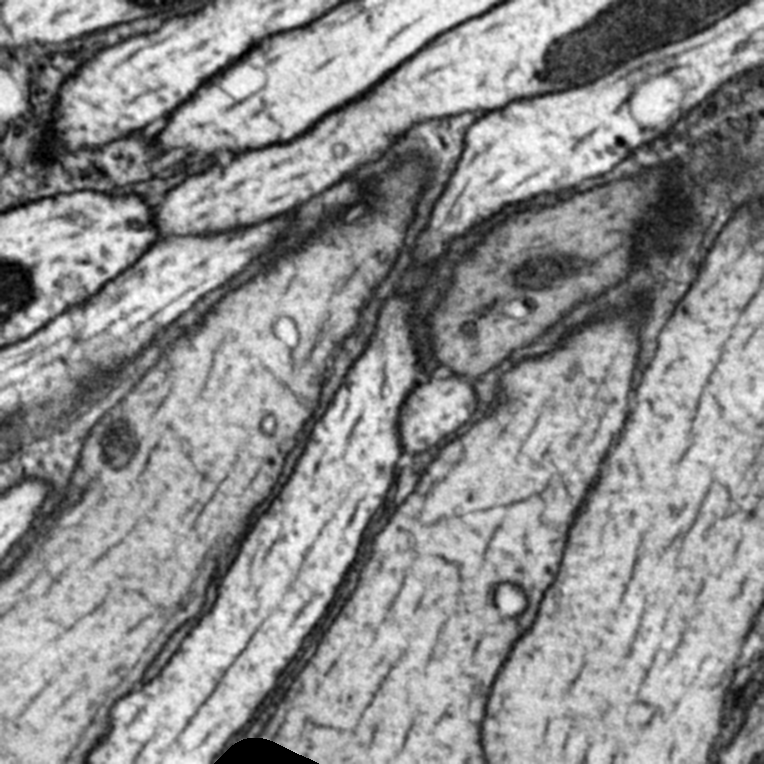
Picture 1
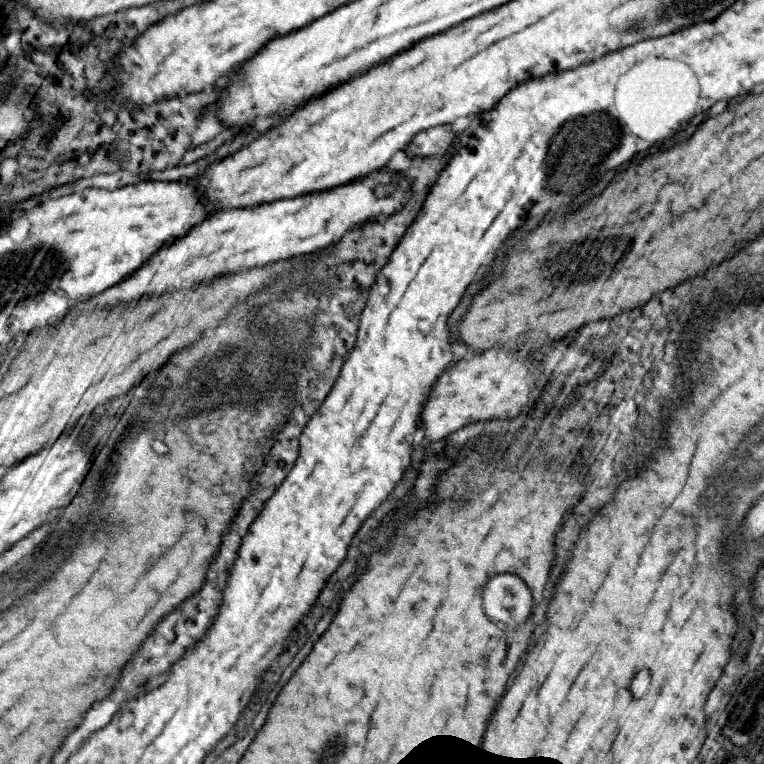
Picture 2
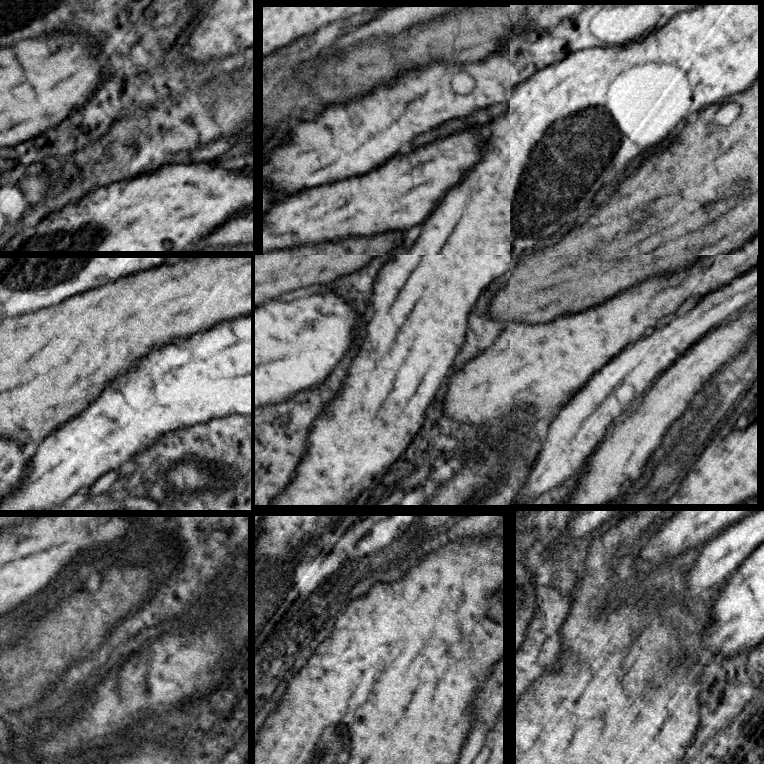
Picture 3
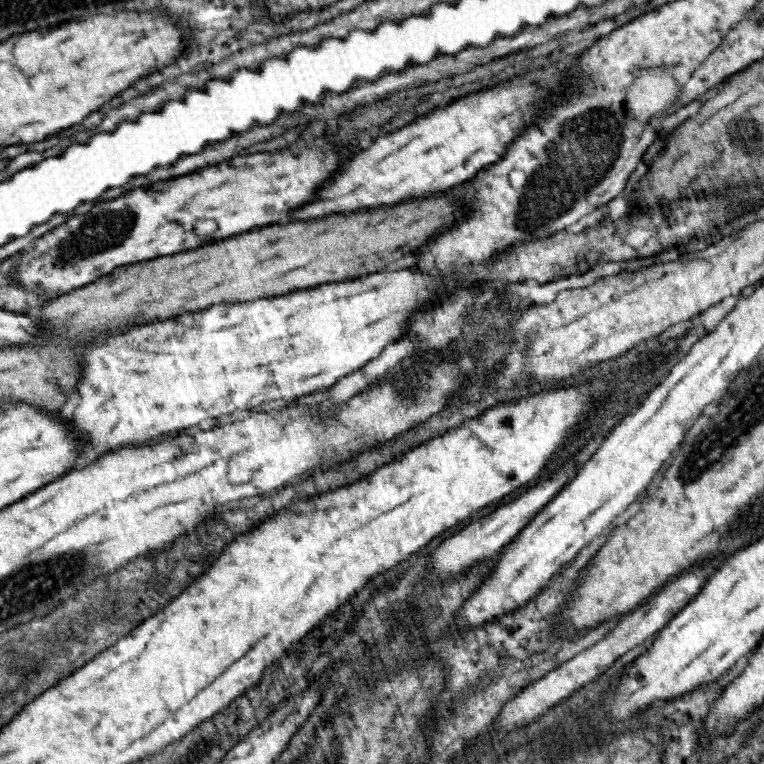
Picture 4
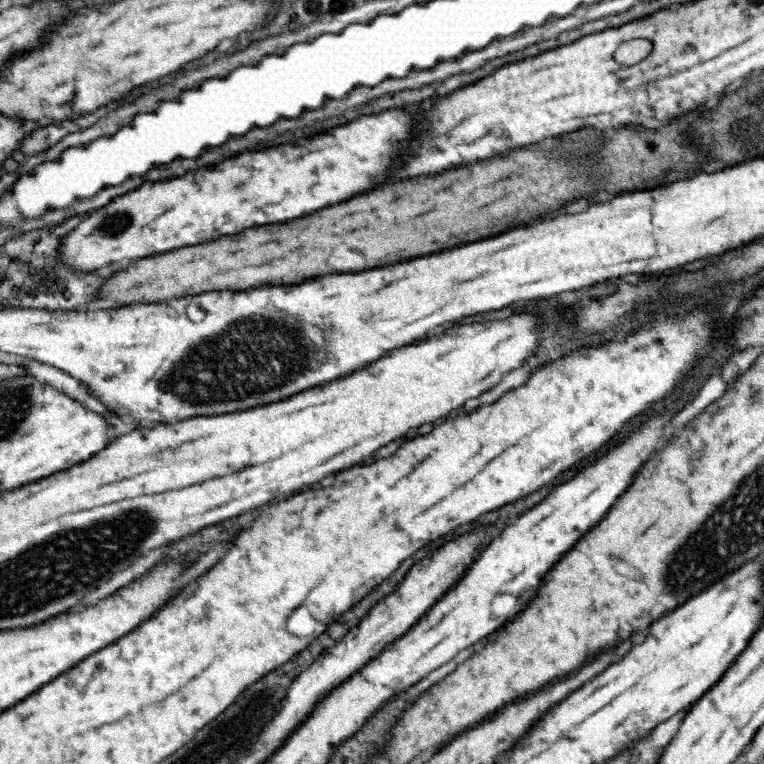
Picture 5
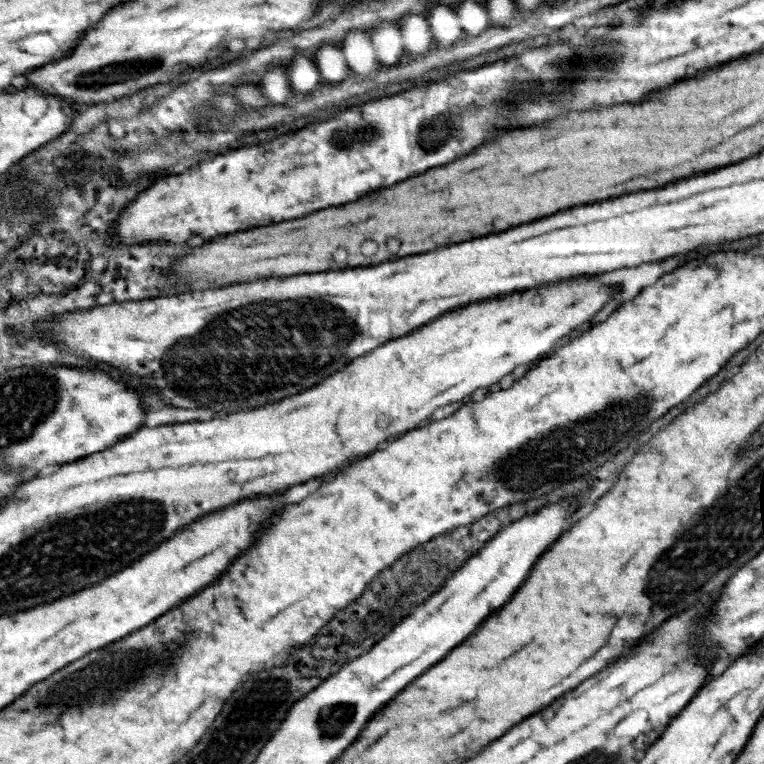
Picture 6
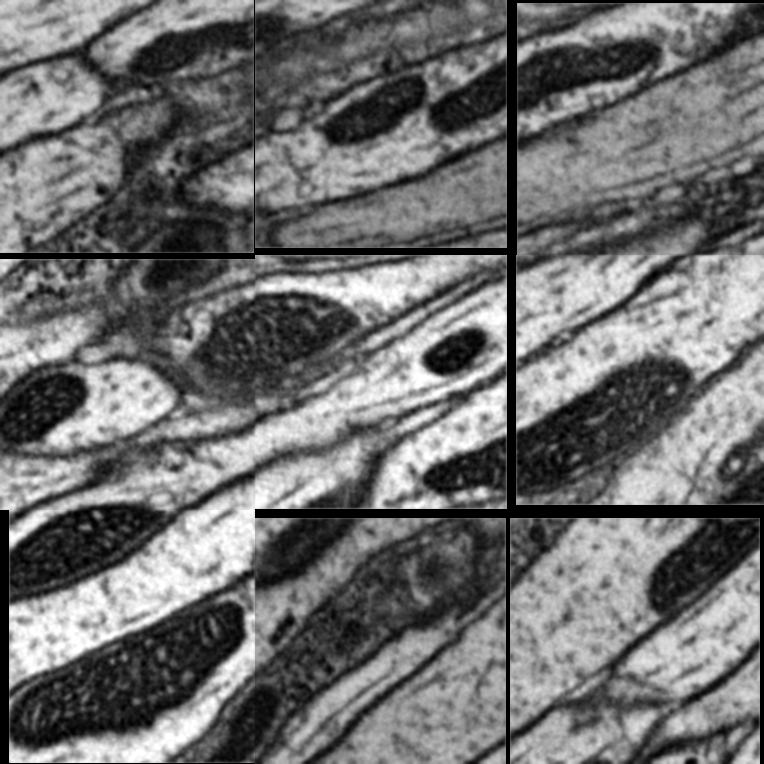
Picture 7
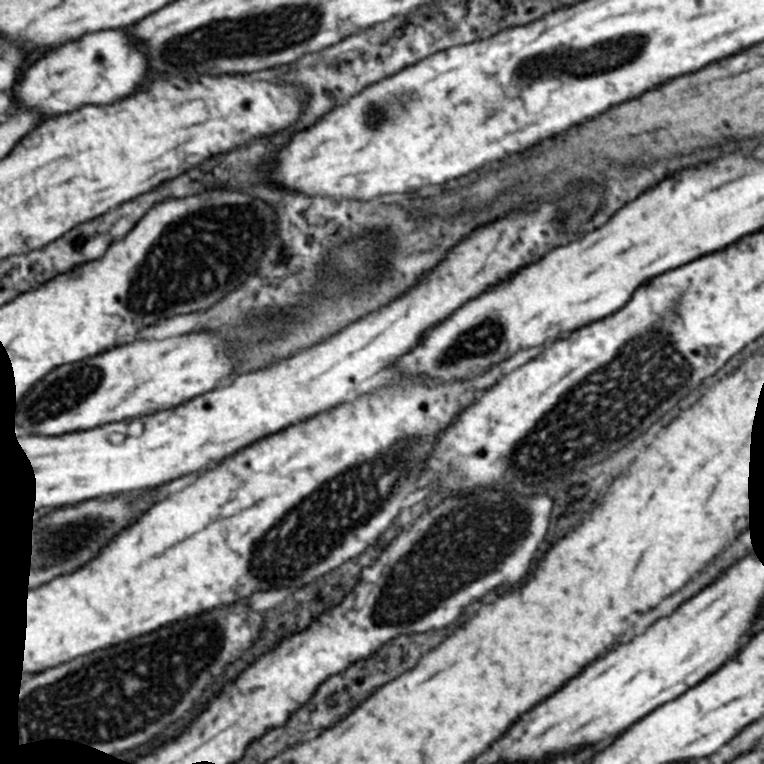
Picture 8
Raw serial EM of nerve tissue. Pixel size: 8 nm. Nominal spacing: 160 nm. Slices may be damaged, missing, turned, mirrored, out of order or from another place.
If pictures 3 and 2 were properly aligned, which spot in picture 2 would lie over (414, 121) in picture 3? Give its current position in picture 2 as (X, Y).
(406, 115)

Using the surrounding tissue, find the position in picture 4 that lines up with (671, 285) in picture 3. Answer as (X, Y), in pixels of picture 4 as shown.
(678, 291)

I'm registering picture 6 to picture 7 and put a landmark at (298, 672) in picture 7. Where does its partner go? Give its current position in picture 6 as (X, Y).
(302, 664)

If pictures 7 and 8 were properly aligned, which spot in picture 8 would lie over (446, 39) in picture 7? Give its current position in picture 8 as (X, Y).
(449, 46)

